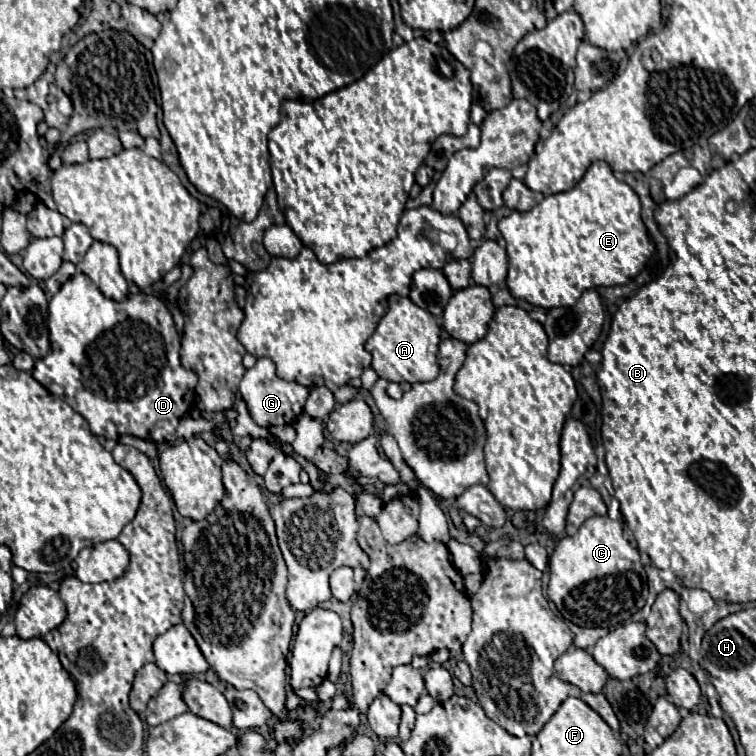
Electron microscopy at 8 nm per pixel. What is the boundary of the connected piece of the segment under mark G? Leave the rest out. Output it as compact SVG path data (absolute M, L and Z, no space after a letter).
M258 359L258 363L246 371L242 383L240 383L240 395L248 405L248 413L260 427L270 425L290 425L296 419L296 413L292 411L292 397L296 395L296 389L302 389L298 383L284 381L276 375L274 363L270 359Z

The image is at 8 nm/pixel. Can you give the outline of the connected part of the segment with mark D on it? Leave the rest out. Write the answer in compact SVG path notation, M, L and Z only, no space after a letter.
M76 273L50 299L48 331L50 353L36 359L32 377L80 413L94 435L114 441L118 441L120 435L132 435L156 445L176 439L180 419L192 409L198 377L180 363L180 337L174 329L172 313L162 299L138 293L124 301L112 301L104 297L84 273Z

